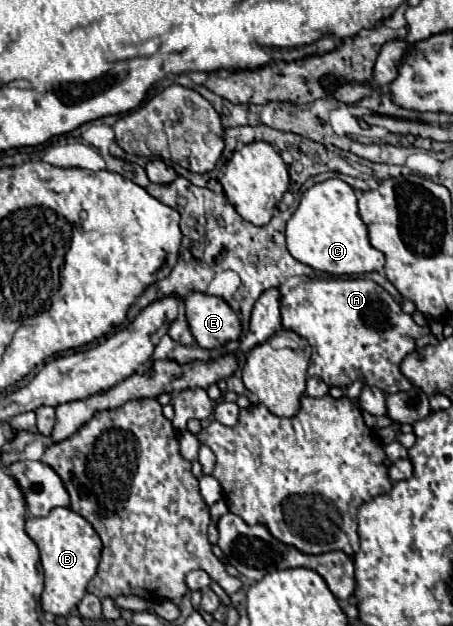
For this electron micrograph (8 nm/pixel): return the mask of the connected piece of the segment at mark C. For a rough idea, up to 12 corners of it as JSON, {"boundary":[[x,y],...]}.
{"boundary":[[339,178],[303,192],[289,254],[327,274],[383,272]]}

